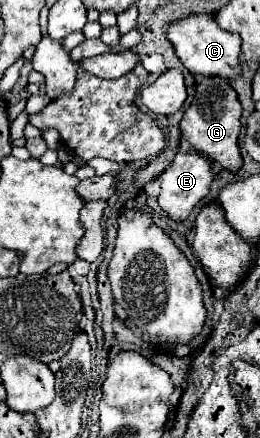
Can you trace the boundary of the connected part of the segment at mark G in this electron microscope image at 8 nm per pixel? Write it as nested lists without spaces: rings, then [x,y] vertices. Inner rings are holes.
[[[208,77],[198,83],[192,105],[186,109],[180,121],[180,129],[184,139],[188,139],[198,153],[220,163],[228,171],[238,171],[242,165],[240,149],[238,149],[238,137],[242,129],[240,115],[242,115],[240,101],[236,91],[230,87],[230,83],[220,77]]]

